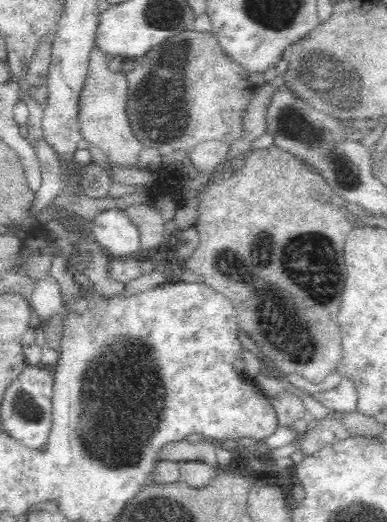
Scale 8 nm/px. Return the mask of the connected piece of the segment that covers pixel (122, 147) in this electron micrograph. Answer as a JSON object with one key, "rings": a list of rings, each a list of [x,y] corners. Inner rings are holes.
{"rings":[[[93,45],[88,56],[88,71],[79,93],[78,123],[82,138],[93,148],[99,148],[107,156],[111,164],[119,168],[132,169],[136,164],[139,152],[144,148],[139,137],[133,133],[129,121],[128,102],[129,87],[126,72],[112,72],[107,65],[106,52]]]}

